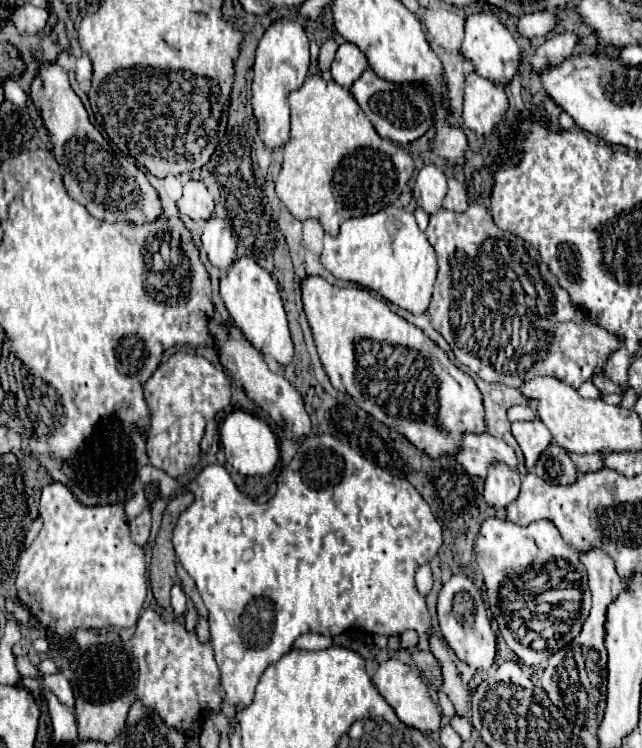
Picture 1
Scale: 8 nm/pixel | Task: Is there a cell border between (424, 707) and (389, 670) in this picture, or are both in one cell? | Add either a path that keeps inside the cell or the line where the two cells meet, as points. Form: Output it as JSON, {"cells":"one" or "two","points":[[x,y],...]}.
{"cells":"one","points":[[417,707]]}

